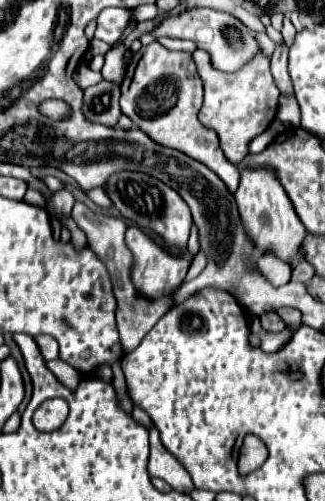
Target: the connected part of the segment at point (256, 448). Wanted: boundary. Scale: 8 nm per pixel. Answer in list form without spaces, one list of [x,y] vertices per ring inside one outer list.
[[[247,435],[245,441],[243,441],[243,447],[241,447],[241,457],[239,457],[239,475],[245,477],[249,475],[251,471],[259,469],[263,465],[263,461],[267,459],[267,447],[259,441],[259,437],[255,435]]]

